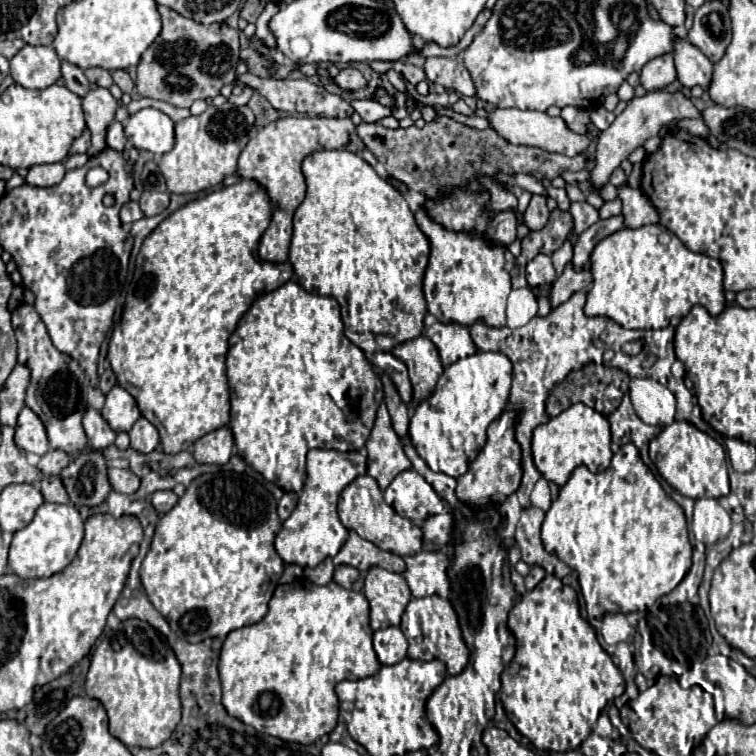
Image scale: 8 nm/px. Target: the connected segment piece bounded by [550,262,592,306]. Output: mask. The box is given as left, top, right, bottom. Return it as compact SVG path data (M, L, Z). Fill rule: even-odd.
M572 262L566 264L564 272L556 278L554 288L552 288L552 306L558 306L562 302L566 302L574 292L578 290L588 290L592 286L592 274L588 272L588 268L584 270L574 270Z

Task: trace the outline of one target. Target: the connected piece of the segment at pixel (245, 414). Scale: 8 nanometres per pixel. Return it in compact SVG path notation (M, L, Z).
M286 282L284 286L280 286L274 292L268 292L264 296L260 296L252 308L244 314L244 318L240 320L236 332L230 338L230 350L226 356L226 374L228 374L228 384L230 384L230 430L234 434L234 444L238 448L238 454L256 470L260 472L268 482L278 484L284 492L300 492L306 480L306 452L310 448L336 448L340 452L350 452L350 450L360 450L372 430L374 418L376 418L376 408L378 404L384 400L384 392L382 392L382 382L376 376L372 364L366 360L364 352L354 346L346 336L344 336L344 324L342 324L342 316L340 316L340 306L334 298L330 296L318 296L318 294L308 294L306 290L302 290L302 286L298 286L296 282Z

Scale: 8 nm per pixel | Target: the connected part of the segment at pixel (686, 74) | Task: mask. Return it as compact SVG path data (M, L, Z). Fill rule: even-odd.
M674 38L674 64L678 70L678 80L686 86L692 88L694 84L700 84L706 88L710 84L710 74L712 74L712 62L698 50L694 44L690 44L686 38Z

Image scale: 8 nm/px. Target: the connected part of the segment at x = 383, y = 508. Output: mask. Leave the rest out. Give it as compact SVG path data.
M368 474L358 476L354 482L350 482L344 488L344 492L340 494L340 502L338 502L338 516L348 530L354 530L358 536L376 544L380 550L388 550L388 552L398 554L402 558L404 556L414 556L422 550L424 536L422 536L420 526L416 526L408 518L398 516L394 512L394 508L384 502L382 490L374 482L374 478L370 478Z

